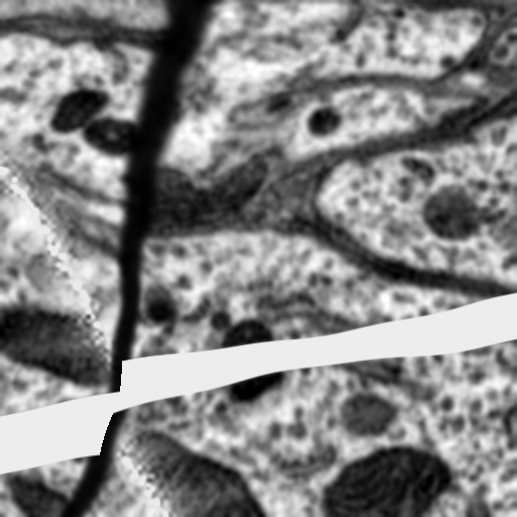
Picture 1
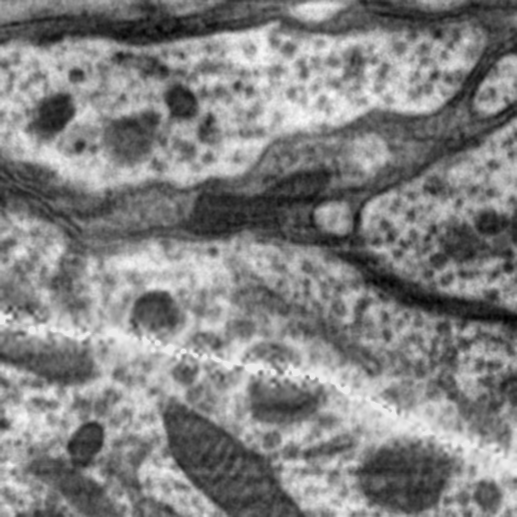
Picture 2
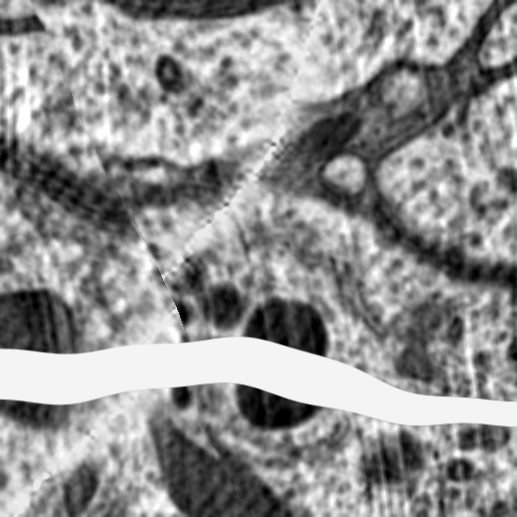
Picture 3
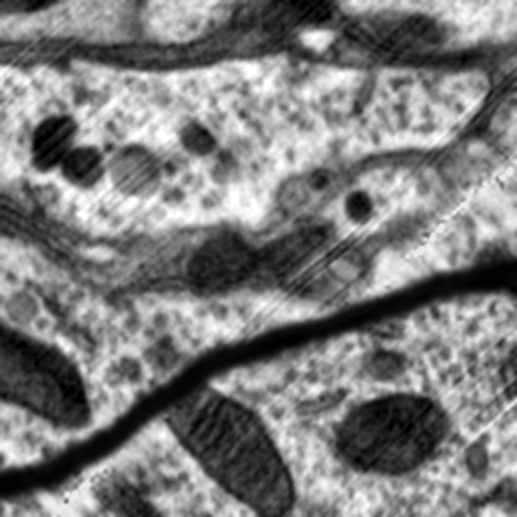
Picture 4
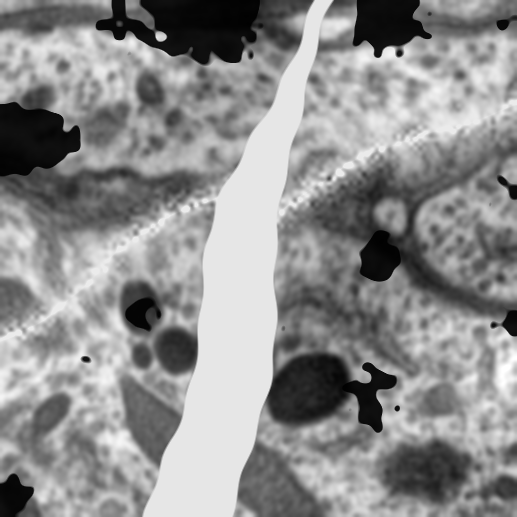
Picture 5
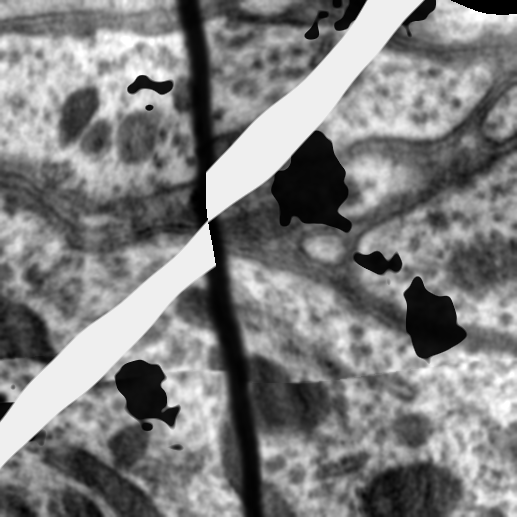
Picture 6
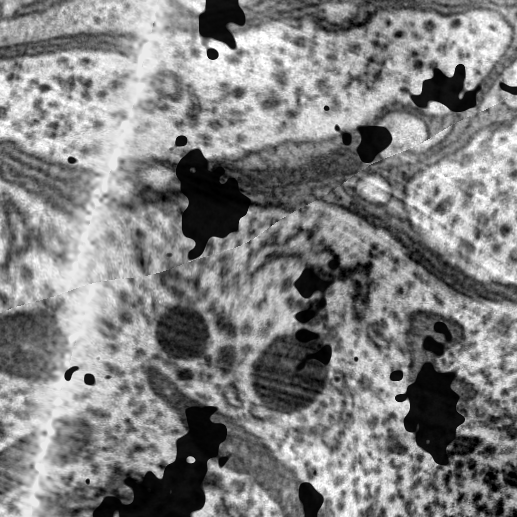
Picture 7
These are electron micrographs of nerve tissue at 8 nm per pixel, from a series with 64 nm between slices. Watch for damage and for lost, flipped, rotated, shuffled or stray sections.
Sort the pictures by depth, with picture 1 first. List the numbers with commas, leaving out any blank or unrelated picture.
1, 4, 6, 2, 5, 3, 7

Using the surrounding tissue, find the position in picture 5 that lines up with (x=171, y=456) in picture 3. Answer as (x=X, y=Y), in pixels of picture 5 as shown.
(x=135, y=402)

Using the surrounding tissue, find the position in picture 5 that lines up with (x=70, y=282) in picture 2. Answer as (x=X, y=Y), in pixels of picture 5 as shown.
(x=53, y=272)

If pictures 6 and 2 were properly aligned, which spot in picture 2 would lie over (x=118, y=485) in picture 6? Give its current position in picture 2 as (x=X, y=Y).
(x=77, y=484)

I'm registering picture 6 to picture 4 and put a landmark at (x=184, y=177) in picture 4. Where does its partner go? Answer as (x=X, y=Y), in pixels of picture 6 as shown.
(x=173, y=141)

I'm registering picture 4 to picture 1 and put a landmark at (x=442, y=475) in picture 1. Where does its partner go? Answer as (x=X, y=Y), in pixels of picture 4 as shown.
(x=444, y=423)

